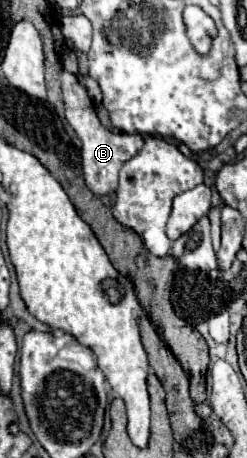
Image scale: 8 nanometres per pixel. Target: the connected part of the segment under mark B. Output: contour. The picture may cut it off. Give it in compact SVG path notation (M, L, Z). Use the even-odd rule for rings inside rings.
M62 73L62 93L64 93L64 105L66 105L66 119L70 127L80 135L82 139L82 171L86 185L96 195L106 195L116 191L118 187L118 171L120 167L130 161L142 147L144 137L142 135L128 135L128 133L114 133L98 121L98 115L94 111L92 99L88 97L86 89L78 83L78 77L72 73Z

